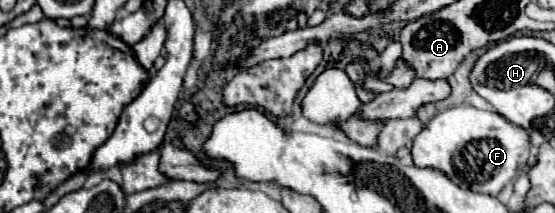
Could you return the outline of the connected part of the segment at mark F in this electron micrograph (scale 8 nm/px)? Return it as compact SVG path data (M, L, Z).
M458 106L436 114L412 140L410 152L414 166L440 170L460 188L496 196L520 172L526 172L530 138L526 130L510 124L496 112L478 110L474 106Z

